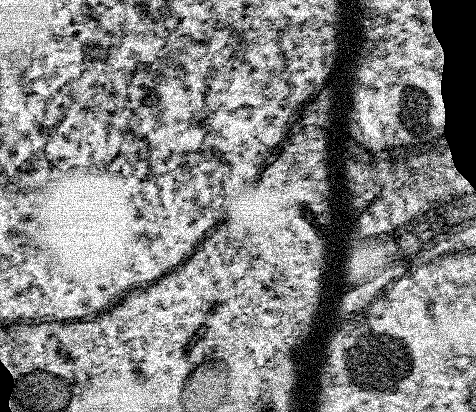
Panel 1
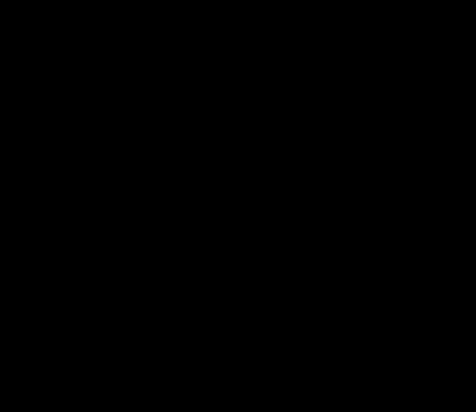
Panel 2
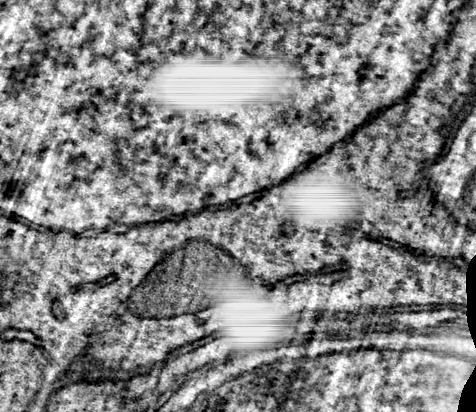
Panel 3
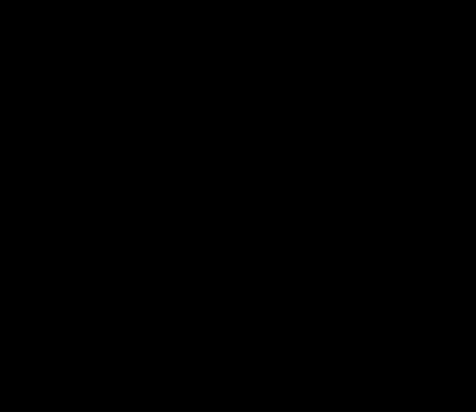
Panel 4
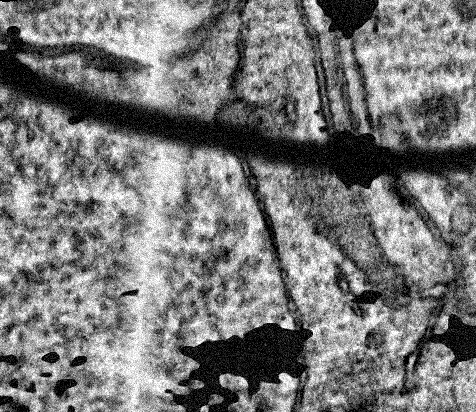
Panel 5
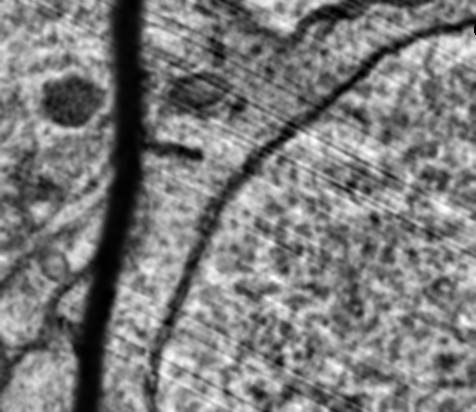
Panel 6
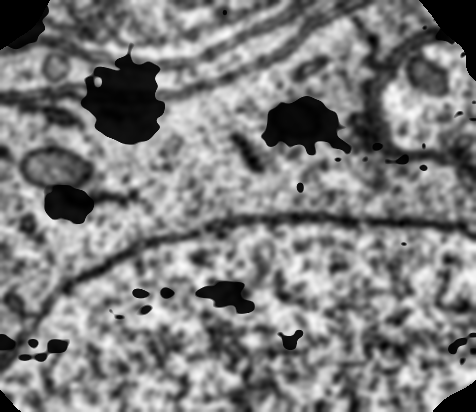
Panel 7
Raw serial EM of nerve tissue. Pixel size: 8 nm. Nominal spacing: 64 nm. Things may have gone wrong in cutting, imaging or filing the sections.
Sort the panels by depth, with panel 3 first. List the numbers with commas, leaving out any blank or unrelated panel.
3, 5, 6, 7, 1

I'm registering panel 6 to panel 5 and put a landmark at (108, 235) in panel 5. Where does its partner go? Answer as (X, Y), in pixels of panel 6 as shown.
(357, 246)

